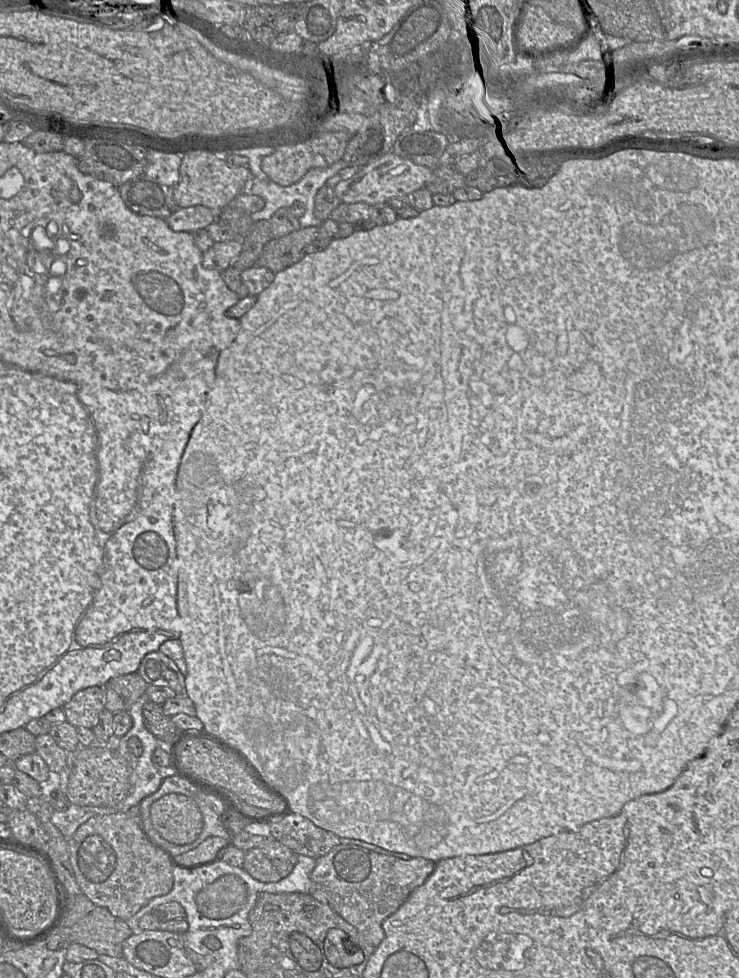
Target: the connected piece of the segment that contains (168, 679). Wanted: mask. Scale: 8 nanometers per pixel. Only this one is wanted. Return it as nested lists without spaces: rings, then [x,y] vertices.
[[[161,652],[147,654],[141,661],[138,673],[148,686],[166,686],[175,691],[177,695],[186,695],[185,675],[175,661]]]

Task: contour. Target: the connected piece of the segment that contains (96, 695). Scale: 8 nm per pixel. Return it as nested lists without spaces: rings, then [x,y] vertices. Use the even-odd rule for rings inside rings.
[[[92,686],[80,690],[64,705],[67,721],[76,728],[93,728],[105,709],[105,691],[103,687]]]

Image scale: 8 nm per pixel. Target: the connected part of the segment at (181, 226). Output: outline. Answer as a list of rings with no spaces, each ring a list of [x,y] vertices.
[[[195,205],[178,208],[166,222],[173,231],[192,233],[198,229],[206,229],[215,220],[215,211],[202,205]]]

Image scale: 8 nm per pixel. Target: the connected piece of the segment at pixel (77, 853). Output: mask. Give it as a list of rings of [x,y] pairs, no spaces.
[[[125,812],[94,816],[82,824],[69,840],[69,858],[81,894],[124,921],[153,898],[169,893],[173,887],[173,866],[168,858],[145,839],[136,819]]]

